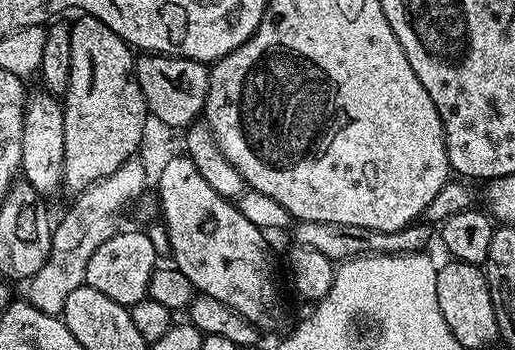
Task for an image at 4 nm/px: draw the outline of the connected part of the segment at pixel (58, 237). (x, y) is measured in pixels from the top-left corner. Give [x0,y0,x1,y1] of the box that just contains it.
[26,156,147,317]

